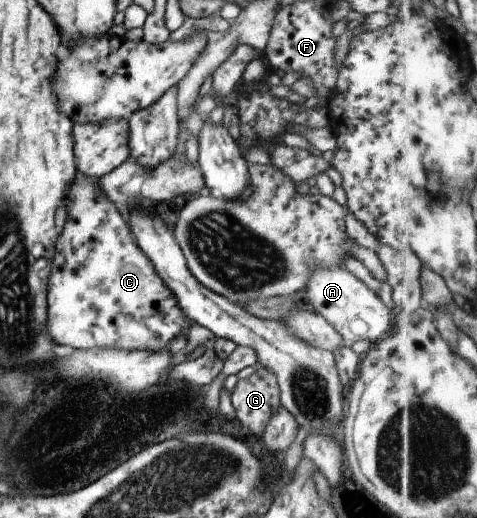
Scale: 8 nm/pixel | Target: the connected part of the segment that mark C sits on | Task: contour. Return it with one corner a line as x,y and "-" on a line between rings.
74,179
63,206
67,220
55,245
46,294
46,331
56,348
158,350
180,331
186,335
194,323
184,317
96,183
79,185

